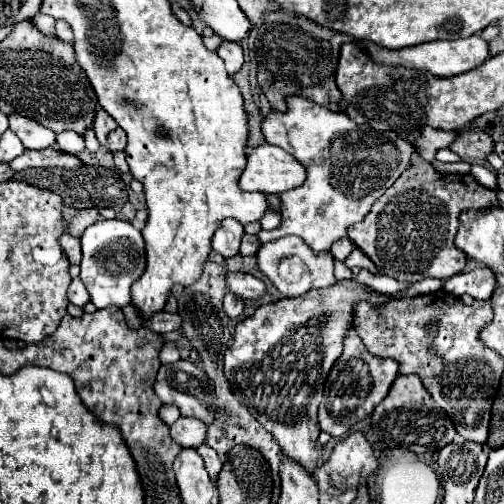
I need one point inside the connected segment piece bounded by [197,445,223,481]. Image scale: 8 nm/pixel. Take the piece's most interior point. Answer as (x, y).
(212, 462)

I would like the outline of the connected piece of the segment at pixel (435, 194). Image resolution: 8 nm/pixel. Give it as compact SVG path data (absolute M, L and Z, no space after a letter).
M417 155L413 159L413 165L383 193L383 197L375 201L365 219L349 227L347 235L375 263L377 271L383 275L389 275L403 283L415 283L427 277L445 281L461 273L467 263L467 255L453 243L459 227L459 213L463 209L491 209L491 207L503 207L501 201L497 199L495 189L483 187L473 175L441 175L431 167L431 163L427 163L423 157Z

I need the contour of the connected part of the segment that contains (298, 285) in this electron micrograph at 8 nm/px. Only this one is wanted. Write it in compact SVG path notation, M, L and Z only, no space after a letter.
M281 237L277 241L269 241L265 245L261 245L257 257L257 265L259 271L269 277L273 281L273 285L285 295L303 295L303 291L309 289L321 289L321 287L331 287L337 283L335 275L333 275L333 255L323 251L323 253L315 253L311 247L307 247L307 243L303 243L303 239L299 237Z

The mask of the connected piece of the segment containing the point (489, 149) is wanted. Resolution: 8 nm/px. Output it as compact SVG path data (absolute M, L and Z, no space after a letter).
M473 127L473 129L463 129L455 141L449 145L449 149L453 153L457 153L463 161L469 161L469 163L475 163L475 161L481 161L481 159L487 159L491 153L493 153L493 139Z

